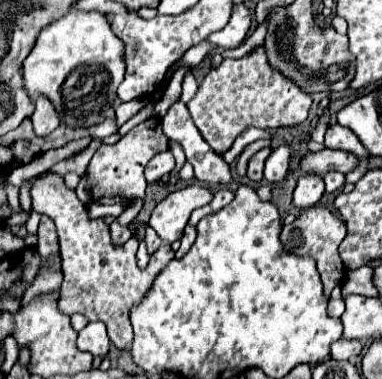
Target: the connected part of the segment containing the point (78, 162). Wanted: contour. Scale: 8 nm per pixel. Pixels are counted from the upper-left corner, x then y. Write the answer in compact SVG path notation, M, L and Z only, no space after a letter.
M93 139L90 144L80 153L67 158L58 164L54 165L48 172L56 172L62 176L69 172L75 172L79 176L82 176L96 150L102 144L102 139Z

